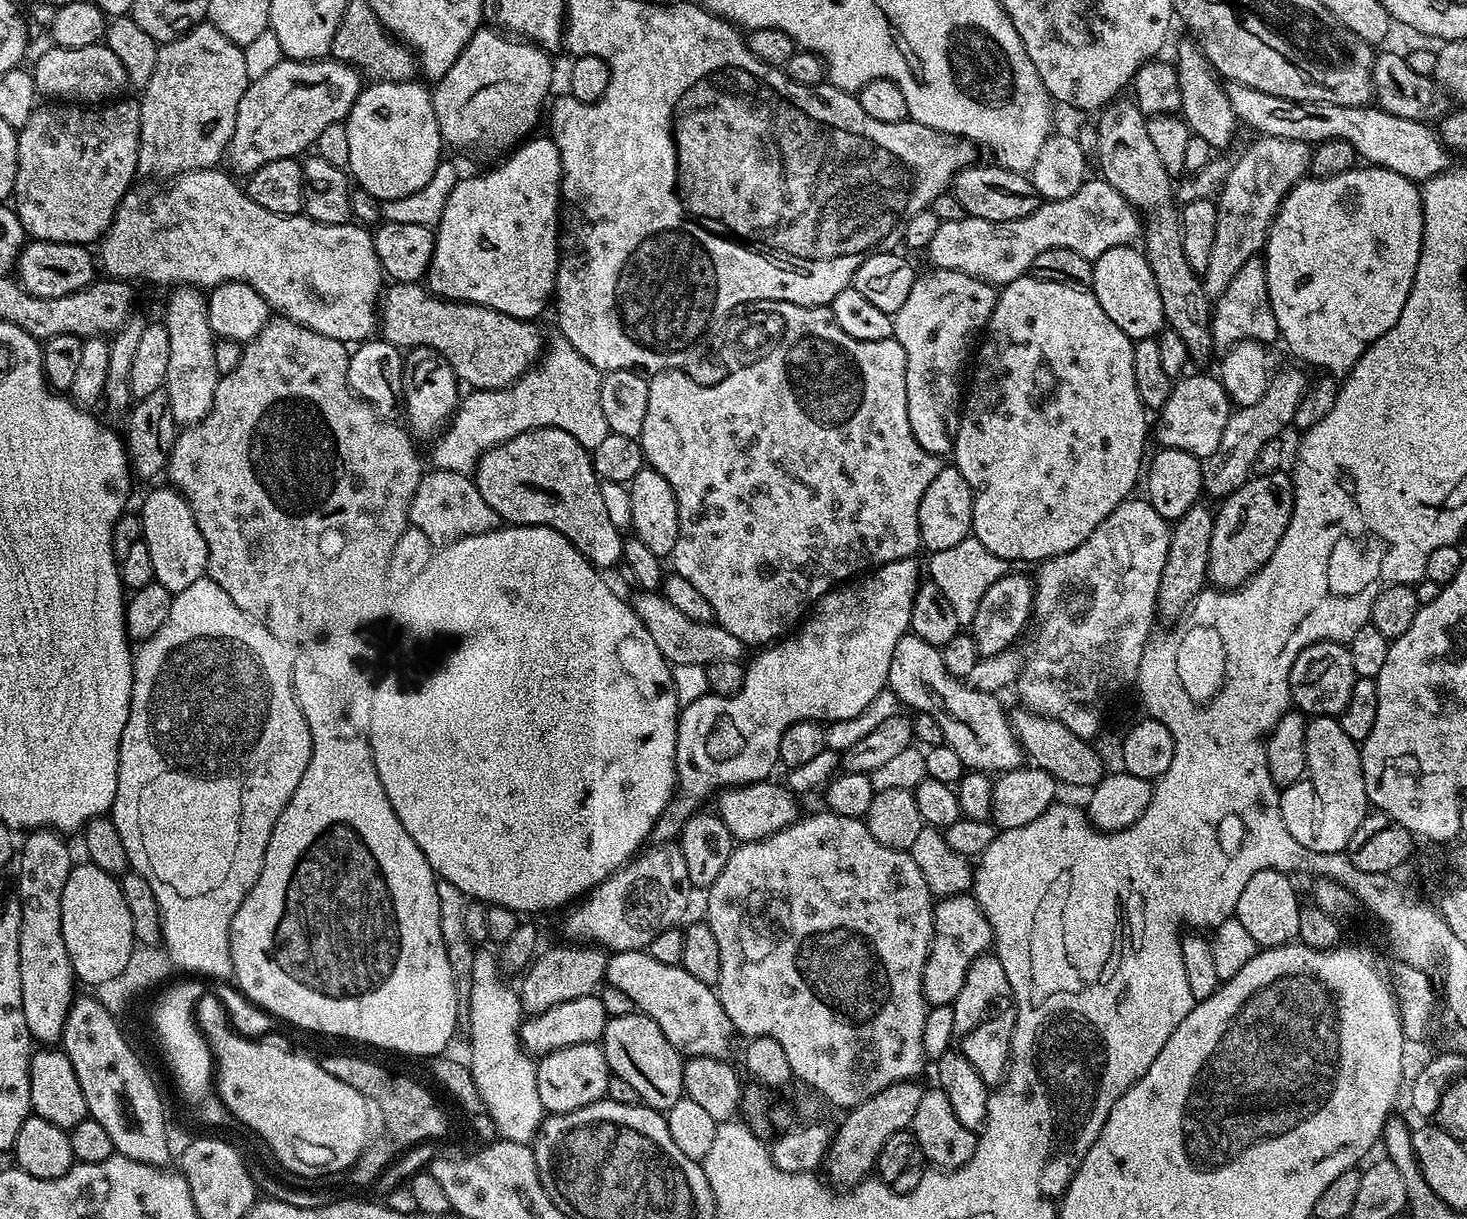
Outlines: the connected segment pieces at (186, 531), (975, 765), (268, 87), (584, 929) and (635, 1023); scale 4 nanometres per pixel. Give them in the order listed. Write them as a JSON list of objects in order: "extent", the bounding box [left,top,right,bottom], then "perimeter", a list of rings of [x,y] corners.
[{"extent":[138,486,208,594],"perimeter":[[[171,486],[154,489],[145,498],[144,505],[138,508],[138,515],[142,522],[142,539],[146,542],[146,550],[150,550],[150,563],[154,565],[155,583],[166,586],[166,590],[175,594],[186,590],[186,586],[194,586],[194,582],[205,579],[208,570],[206,538],[202,538],[202,530],[198,530],[198,522],[194,520],[194,514],[179,490]]]},{"extent":[888,634,1025,774],"perimeter":[[[911,634],[900,639],[898,646],[894,646],[894,658],[890,658],[888,688],[896,695],[897,701],[903,707],[905,704],[908,708],[917,708],[915,710],[917,713],[927,714],[936,719],[938,726],[942,726],[944,743],[949,744],[958,753],[958,758],[962,758],[965,769],[999,774],[1019,768],[1025,763],[1024,749],[1016,740],[1009,713],[1007,711],[1004,713],[1003,706],[996,701],[999,699],[993,693],[974,690],[964,683],[963,679],[949,674],[943,651],[935,648],[930,642],[922,642],[922,638]]]},{"extent":[226,58,361,178],"perimeter":[[[283,58],[267,74],[262,74],[262,78],[251,81],[242,94],[242,102],[238,102],[238,118],[234,122],[234,134],[226,153],[227,159],[229,161],[232,159],[231,171],[241,172],[241,177],[247,178],[254,170],[266,166],[266,162],[274,162],[283,156],[296,158],[301,155],[299,152],[307,153],[315,145],[318,134],[326,130],[326,126],[339,124],[348,119],[361,87],[360,73],[348,64],[342,63],[341,60]]]},{"extent":[564,842,690,952],"perimeter":[[[676,842],[659,844],[651,850],[653,852],[646,850],[629,860],[624,867],[613,872],[571,909],[573,912],[564,920],[564,936],[568,939],[565,941],[575,942],[580,946],[599,946],[612,952],[639,952],[647,949],[649,944],[654,942],[654,938],[662,934],[662,930],[677,927],[681,923],[679,920],[688,908],[688,892],[690,893],[686,858],[682,858],[682,850]]]},{"extent":[602,1011,685,1114],"perimeter":[[[635,1011],[630,1014],[611,1017],[608,1025],[604,1028],[602,1047],[611,1075],[623,1078],[630,1087],[638,1090],[641,1101],[647,1107],[654,1108],[657,1112],[664,1114],[685,1095],[683,1086],[685,1061],[682,1059],[681,1053],[677,1052],[674,1046],[670,1046],[670,1042],[666,1042],[666,1034],[662,1034],[658,1022],[654,1022],[643,1012]]]}]

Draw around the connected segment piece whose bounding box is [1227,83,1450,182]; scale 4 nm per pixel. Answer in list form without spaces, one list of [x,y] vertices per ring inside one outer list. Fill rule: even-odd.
[[[1229,83],[1227,85],[1230,106],[1234,106],[1234,114],[1241,125],[1253,128],[1260,136],[1273,136],[1306,142],[1313,146],[1324,144],[1328,140],[1345,140],[1354,146],[1357,157],[1365,165],[1394,170],[1394,174],[1402,174],[1408,180],[1423,182],[1434,178],[1440,172],[1449,171],[1448,156],[1450,149],[1440,141],[1440,133],[1431,123],[1410,118],[1398,118],[1379,106],[1338,106],[1334,102],[1306,102],[1305,100],[1287,100],[1274,94],[1266,94],[1262,90],[1254,90],[1245,84]]]

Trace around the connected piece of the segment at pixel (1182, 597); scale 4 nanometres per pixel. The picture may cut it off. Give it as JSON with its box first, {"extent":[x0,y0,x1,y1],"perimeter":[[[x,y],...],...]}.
{"extent":[1156,502,1216,622],"perimeter":[[[1197,502],[1182,518],[1171,525],[1170,550],[1166,550],[1166,566],[1162,566],[1162,582],[1158,582],[1156,610],[1168,622],[1175,622],[1188,611],[1199,592],[1205,591],[1210,558],[1210,534],[1216,521],[1213,509]]]}

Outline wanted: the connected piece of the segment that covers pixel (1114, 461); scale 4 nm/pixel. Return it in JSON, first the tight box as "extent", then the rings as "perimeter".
{"extent":[954,274,1150,562],"perimeter":[[[1025,274],[1014,282],[1003,285],[999,289],[996,305],[988,320],[988,327],[983,333],[984,341],[980,344],[980,353],[975,353],[976,369],[972,372],[972,385],[967,385],[966,399],[962,404],[960,425],[956,435],[954,449],[954,465],[962,472],[962,477],[973,492],[973,524],[971,535],[990,554],[1002,558],[1006,562],[1012,560],[1036,560],[1043,562],[1066,554],[1090,534],[1105,520],[1113,510],[1133,495],[1132,487],[1136,479],[1141,479],[1142,465],[1145,463],[1144,443],[1150,440],[1150,420],[1147,420],[1144,403],[1138,398],[1138,386],[1134,382],[1134,341],[1110,318],[1106,318],[1106,310],[1098,306],[1098,298],[1091,290],[1062,286],[1058,282],[1040,280],[1035,274]]]}

